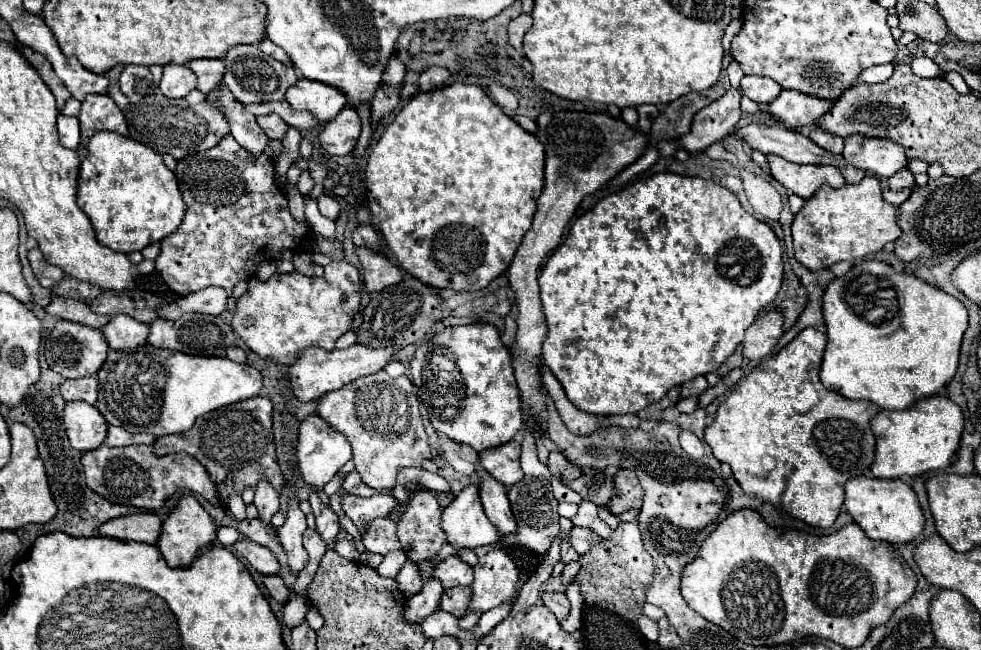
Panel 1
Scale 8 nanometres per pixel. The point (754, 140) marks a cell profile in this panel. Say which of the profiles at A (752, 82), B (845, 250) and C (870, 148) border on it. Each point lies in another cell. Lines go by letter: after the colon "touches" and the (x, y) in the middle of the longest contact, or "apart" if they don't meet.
A: apart
B: touches (857, 182)
C: touches (853, 165)

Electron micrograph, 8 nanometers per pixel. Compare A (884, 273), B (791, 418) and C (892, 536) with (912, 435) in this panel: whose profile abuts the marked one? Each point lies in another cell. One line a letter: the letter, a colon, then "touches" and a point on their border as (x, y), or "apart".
A: touches (910, 405)
B: touches (875, 439)
C: touches (882, 478)

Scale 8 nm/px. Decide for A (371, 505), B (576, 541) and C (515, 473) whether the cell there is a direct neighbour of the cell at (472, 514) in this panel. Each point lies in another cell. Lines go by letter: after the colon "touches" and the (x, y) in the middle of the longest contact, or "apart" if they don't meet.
A: apart
B: apart
C: apart

